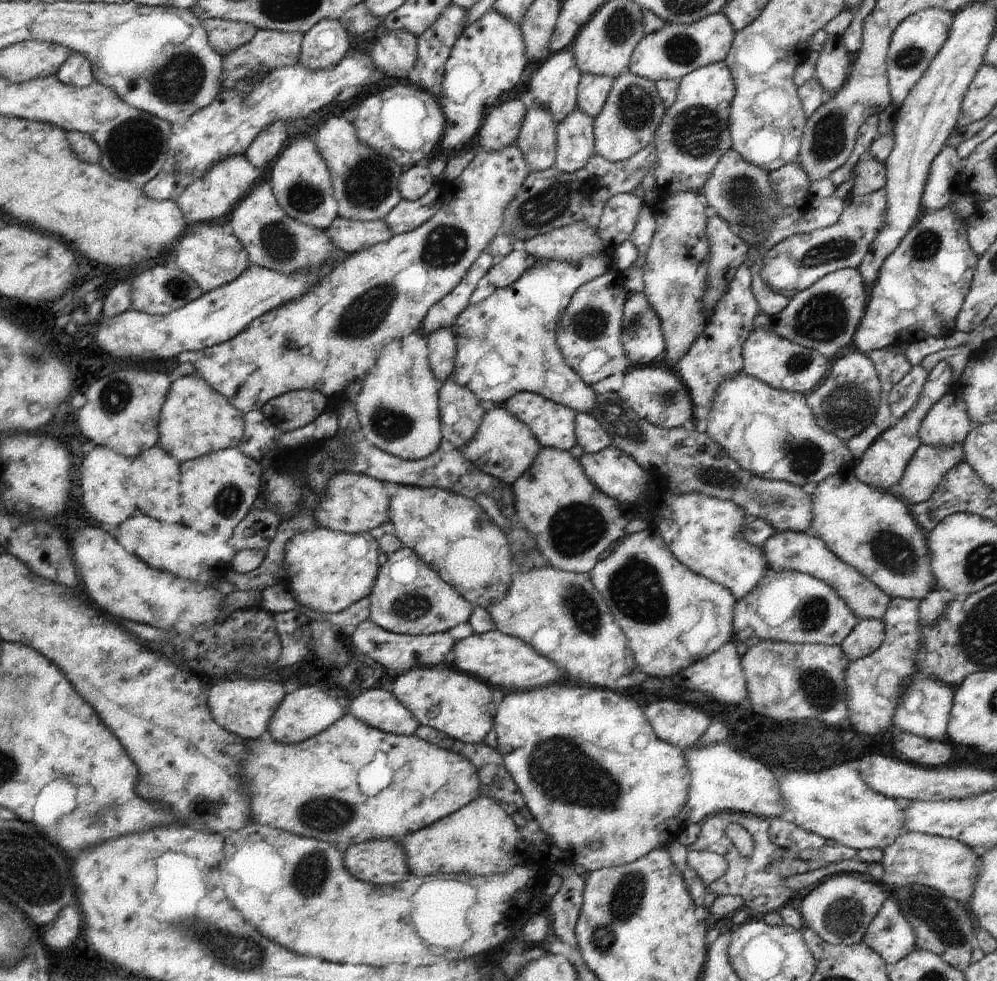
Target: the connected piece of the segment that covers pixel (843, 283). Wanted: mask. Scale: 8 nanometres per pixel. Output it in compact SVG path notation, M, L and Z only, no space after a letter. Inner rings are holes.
M838 269L823 276L820 280L813 283L810 288L799 292L796 296L789 299L788 306L782 312L769 316L766 327L768 332L774 332L776 336L788 339L790 342L808 349L816 350L822 356L831 359L841 348L854 342L856 329L867 307L867 291L868 288L857 269Z

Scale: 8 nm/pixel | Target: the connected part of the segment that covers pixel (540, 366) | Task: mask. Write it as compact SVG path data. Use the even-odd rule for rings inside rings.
M610 252L605 256L584 256L582 260L536 260L508 288L495 289L486 300L478 304L468 303L468 308L460 313L450 328L456 339L457 351L454 370L449 379L471 390L479 400L492 400L497 406L502 406L517 392L532 391L577 413L592 412L597 393L564 360L556 344L556 328L564 308L570 304L578 288L584 282L608 272L612 264Z

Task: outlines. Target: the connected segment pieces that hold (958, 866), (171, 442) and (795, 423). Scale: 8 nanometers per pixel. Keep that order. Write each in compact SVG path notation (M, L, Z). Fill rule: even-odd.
M908 832L898 836L888 848L884 848L882 861L884 874L880 882L890 886L922 884L938 890L944 896L966 905L972 900L974 884L980 876L980 851L962 842L924 833Z
M185 375L171 382L157 429L158 445L183 463L218 450L236 449L244 436L244 413L198 375Z
M742 371L734 378L724 378L724 382L718 386L716 398L710 406L708 422L701 429L724 450L724 454L728 458L736 460L740 464L740 468L744 468L754 476L760 477L760 474L766 474L772 466L776 466L774 480L790 482L800 488L809 482L812 484L822 482L831 474L838 472L840 468L852 465L854 459L846 442L840 440L838 436L834 436L832 432L826 432L824 428L820 428L804 395L772 388L765 382L752 378Z

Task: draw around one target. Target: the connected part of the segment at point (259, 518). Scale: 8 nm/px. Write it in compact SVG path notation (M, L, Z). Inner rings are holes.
M251 509L227 542L237 552L244 549L265 550L276 534L281 520L274 510Z

